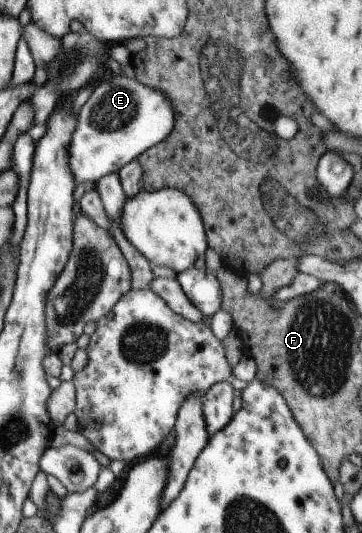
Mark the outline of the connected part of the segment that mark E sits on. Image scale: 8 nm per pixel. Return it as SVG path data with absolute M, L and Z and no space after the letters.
M108 73L100 80L95 91L77 115L77 130L73 132L71 144L69 144L69 166L75 178L75 184L83 182L98 183L107 174L118 173L127 162L137 158L152 146L164 141L173 132L173 126L177 120L177 110L173 110L173 102L169 100L169 94L163 94L147 84L143 84L137 78Z

